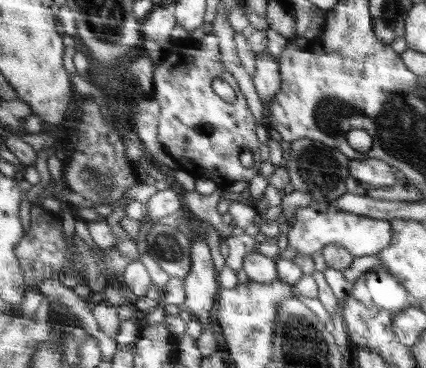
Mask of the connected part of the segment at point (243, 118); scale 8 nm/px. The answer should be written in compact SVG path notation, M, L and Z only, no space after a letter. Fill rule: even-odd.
M206 33L196 43L200 46L174 46L176 50L196 50L198 60L194 60L194 64L190 64L188 60L178 64L174 62L174 58L164 58L153 71L152 96L160 106L158 138L173 164L186 169L195 180L199 177L212 180L218 188L225 188L239 181L250 182L258 174L261 162L258 152L260 144L256 140L256 124L251 108L238 82L223 65L219 38L213 33ZM214 78L226 81L234 89L236 102L224 102L212 92ZM243 148L249 148L254 154L251 168L244 168L240 163Z

